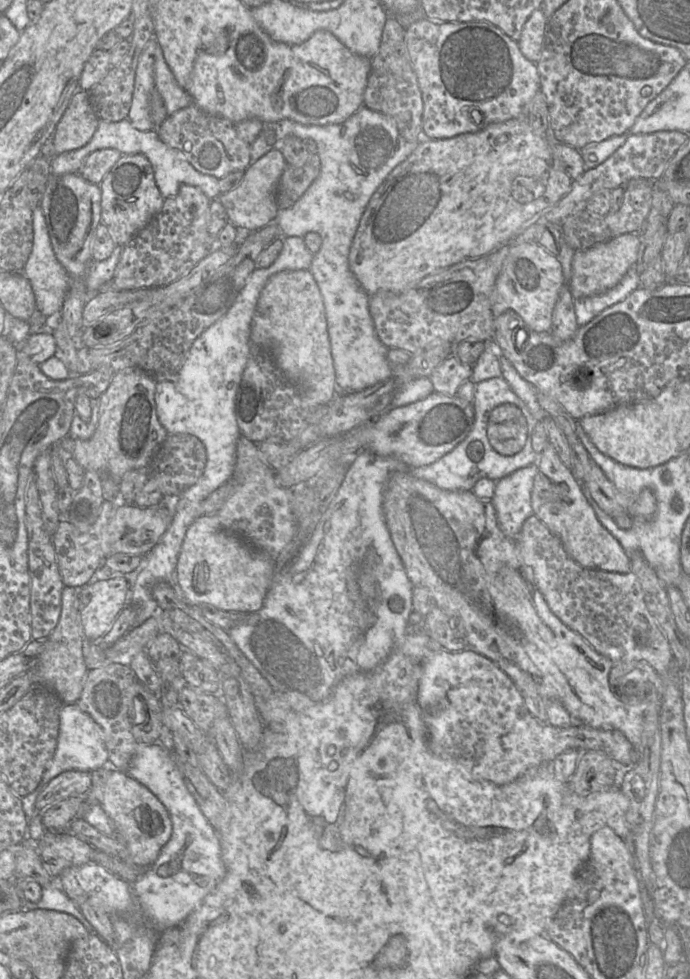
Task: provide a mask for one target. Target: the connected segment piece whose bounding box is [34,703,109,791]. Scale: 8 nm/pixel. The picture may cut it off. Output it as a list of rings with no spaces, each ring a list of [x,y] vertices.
[[[77,703],[64,704],[60,713],[58,743],[53,758],[43,774],[42,780],[34,791],[44,789],[47,784],[65,771],[77,770],[93,772],[109,763],[108,752],[100,726],[82,711]]]

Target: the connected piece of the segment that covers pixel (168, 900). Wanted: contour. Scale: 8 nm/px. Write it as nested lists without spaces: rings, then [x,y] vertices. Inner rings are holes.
[[[139,743],[127,773],[159,799],[172,820],[169,841],[155,862],[140,872],[132,890],[141,911],[158,928],[175,927],[182,924],[224,878],[226,868],[220,840],[189,791],[170,750],[160,743]]]

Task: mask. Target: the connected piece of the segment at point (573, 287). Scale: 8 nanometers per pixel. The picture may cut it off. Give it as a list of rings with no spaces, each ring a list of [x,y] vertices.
[[[628,233],[597,244],[587,250],[575,251],[572,259],[572,275],[568,285],[573,299],[598,296],[614,288],[622,280],[627,271],[632,266],[635,266],[640,243],[639,234]]]

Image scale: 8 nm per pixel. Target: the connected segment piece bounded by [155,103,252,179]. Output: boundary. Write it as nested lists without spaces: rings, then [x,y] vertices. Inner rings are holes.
[[[193,103],[168,115],[155,130],[165,144],[180,150],[196,170],[218,179],[233,171],[246,170],[252,162],[251,144],[238,136],[235,123],[208,114]]]

